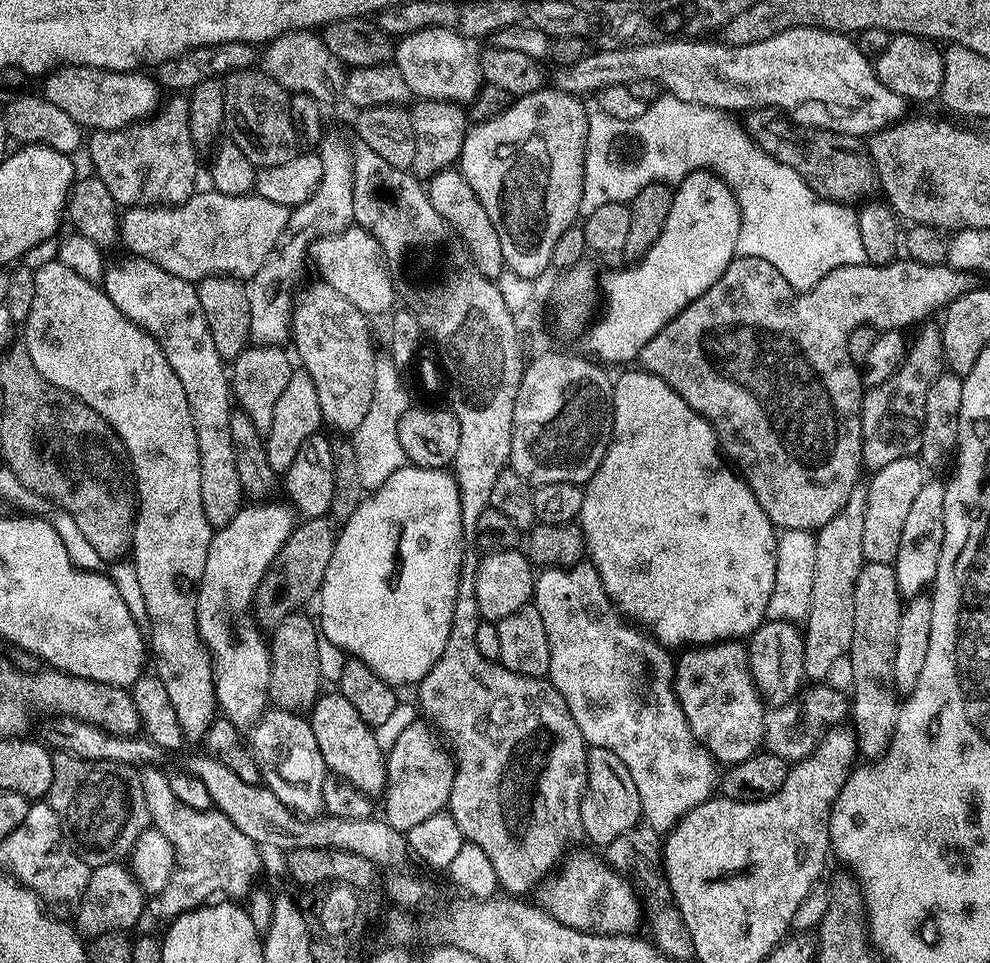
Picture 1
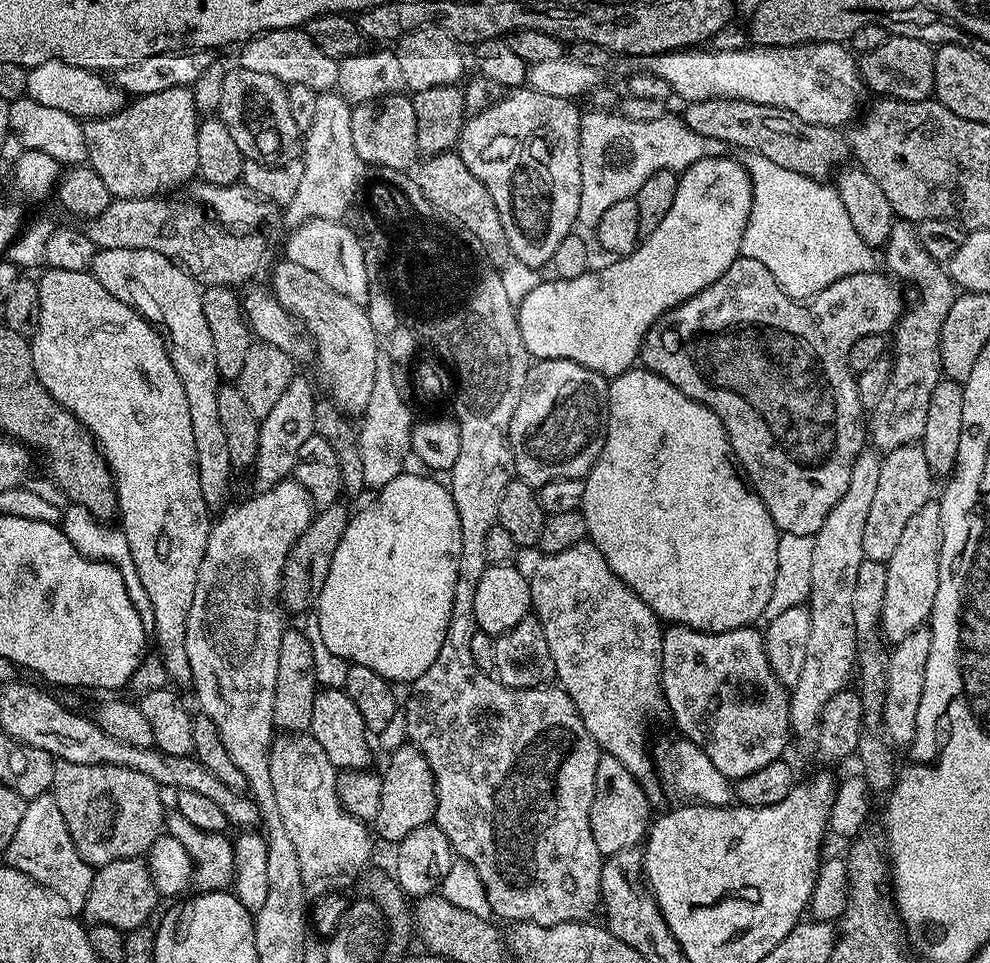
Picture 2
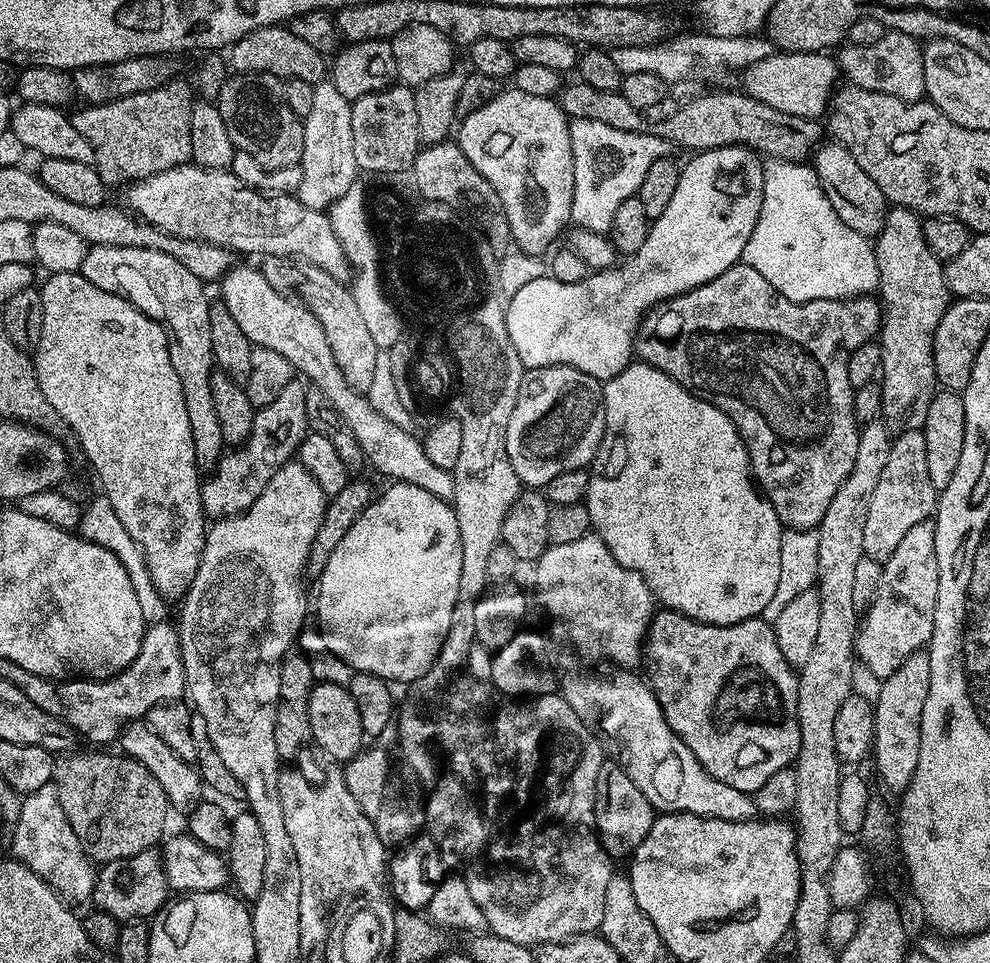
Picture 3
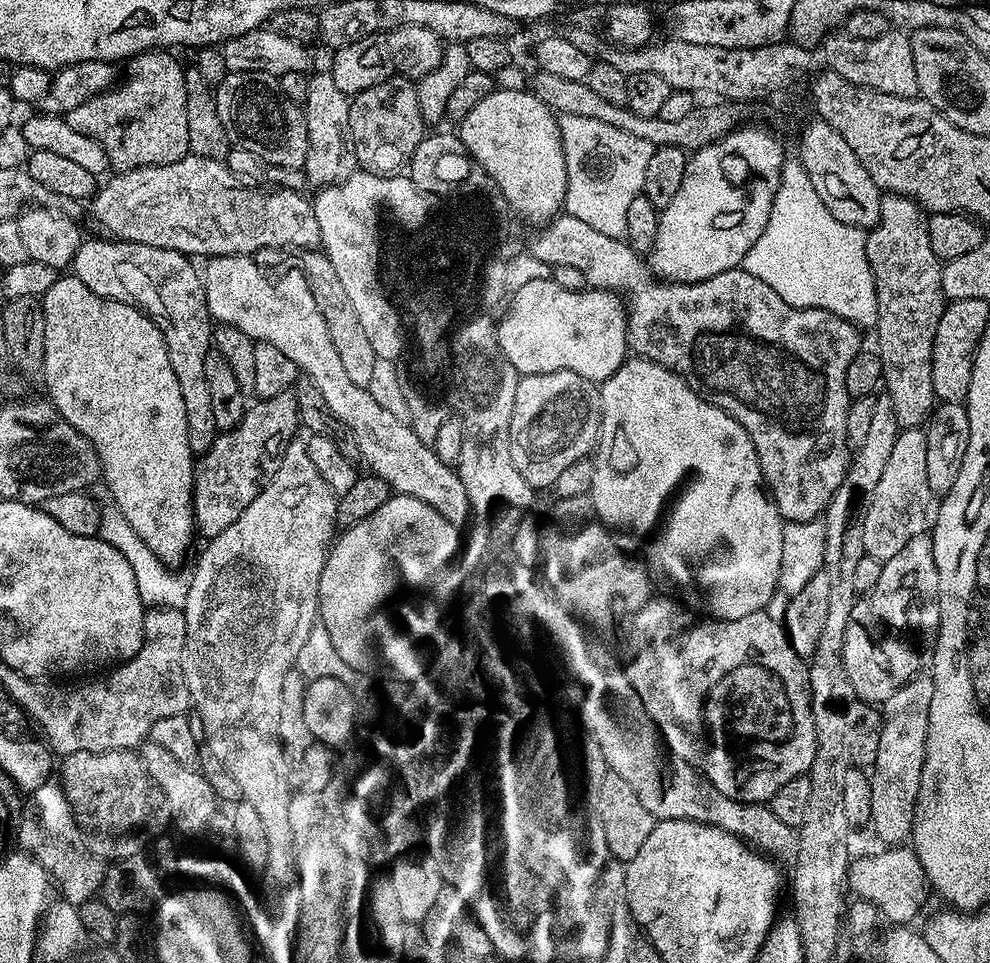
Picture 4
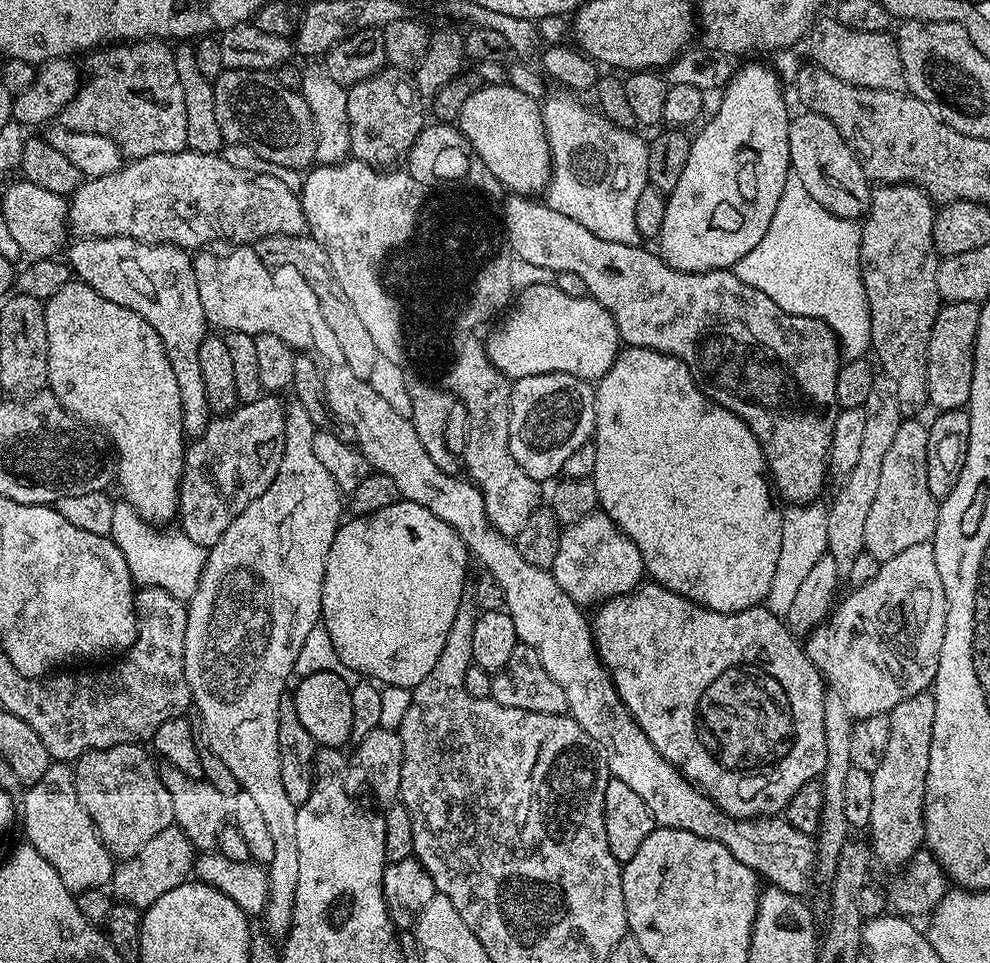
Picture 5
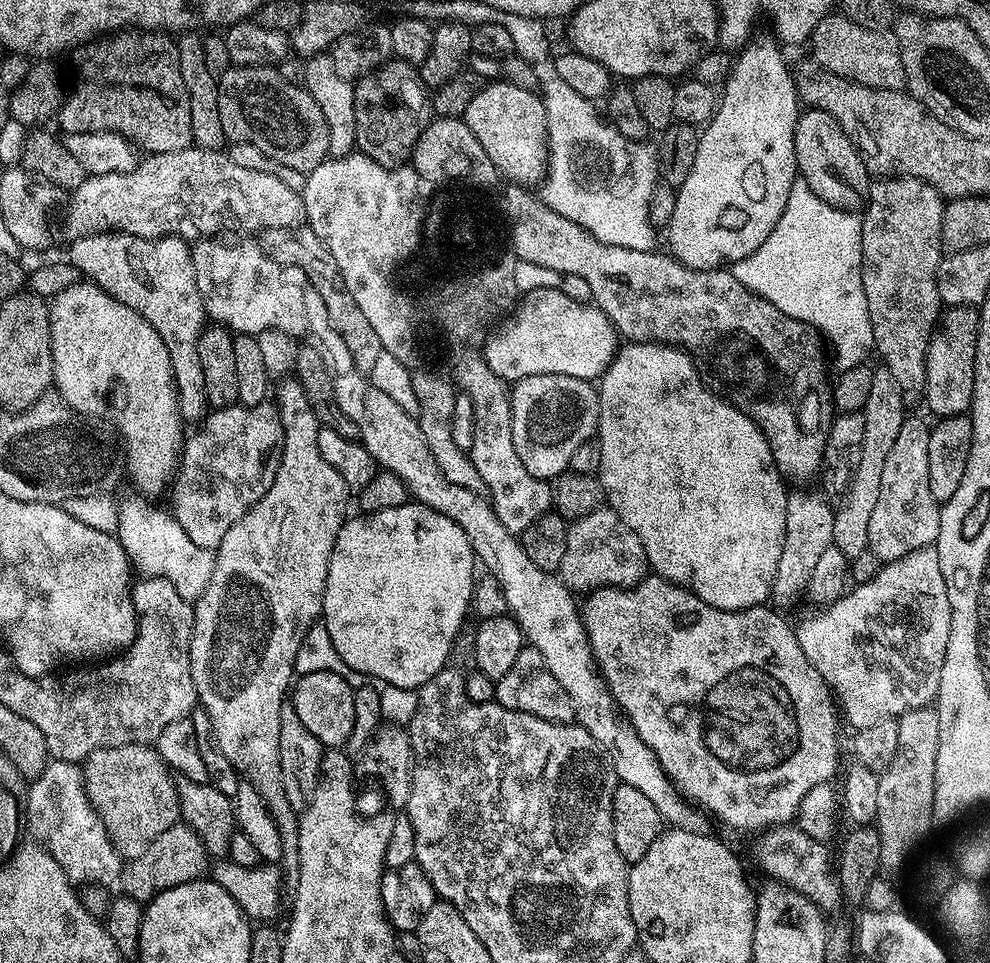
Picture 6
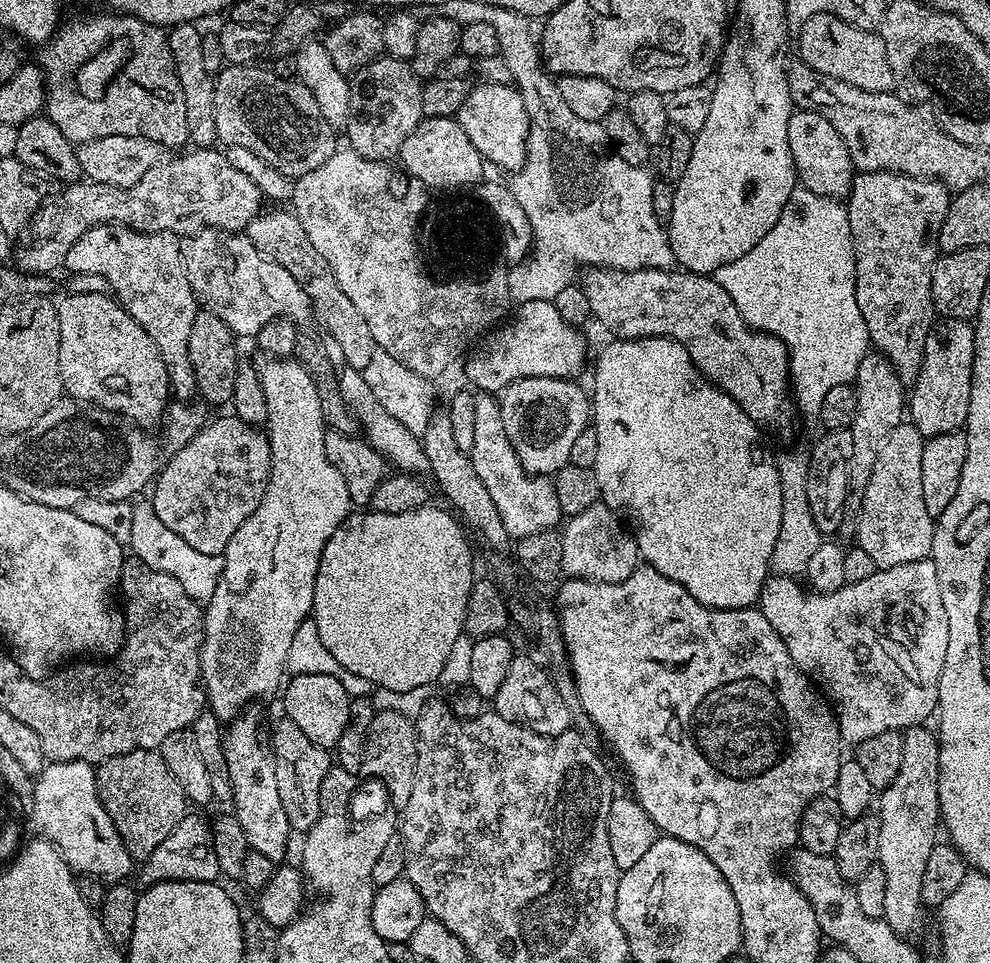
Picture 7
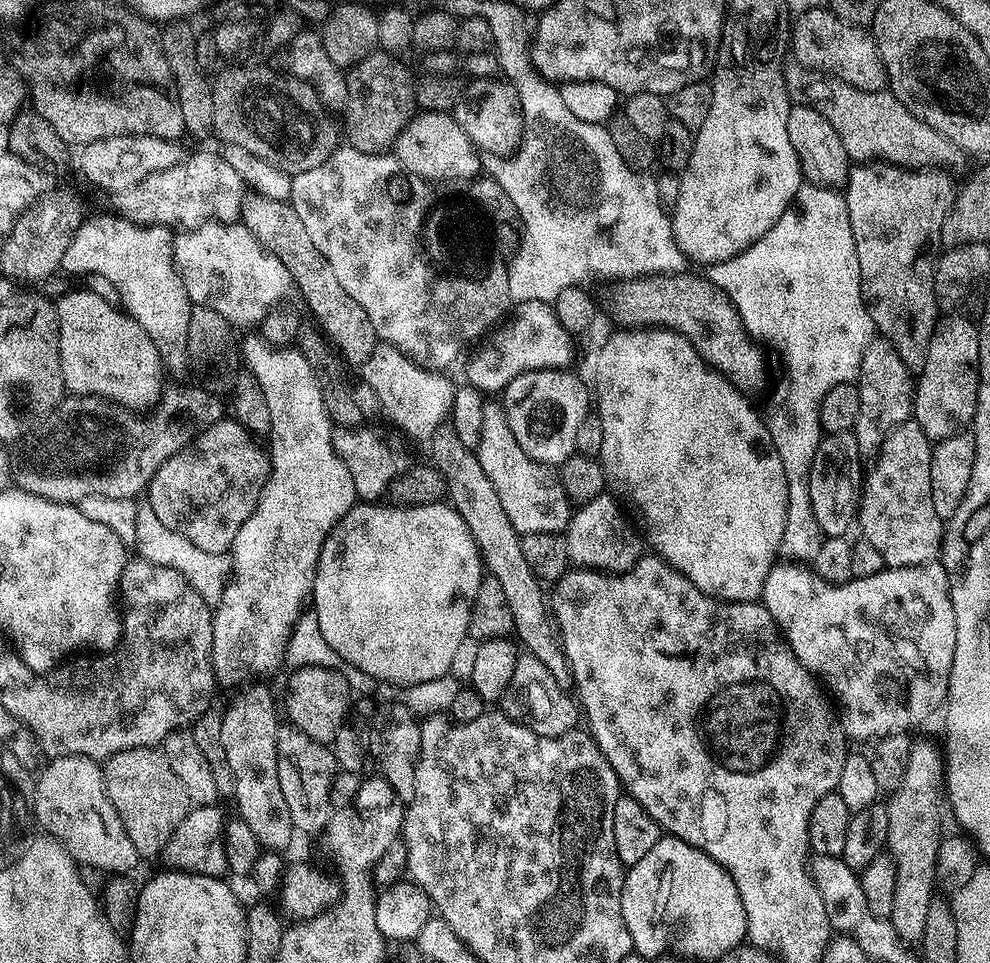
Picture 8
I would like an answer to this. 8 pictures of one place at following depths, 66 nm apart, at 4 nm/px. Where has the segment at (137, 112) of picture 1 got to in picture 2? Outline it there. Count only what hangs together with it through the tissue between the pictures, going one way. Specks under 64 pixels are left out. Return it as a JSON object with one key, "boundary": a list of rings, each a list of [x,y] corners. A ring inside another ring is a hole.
{"boundary":[[[60,60],[40,63],[27,74],[27,96],[40,106],[63,110],[79,120],[113,116],[126,103],[126,96],[103,75],[89,68],[76,67]]]}

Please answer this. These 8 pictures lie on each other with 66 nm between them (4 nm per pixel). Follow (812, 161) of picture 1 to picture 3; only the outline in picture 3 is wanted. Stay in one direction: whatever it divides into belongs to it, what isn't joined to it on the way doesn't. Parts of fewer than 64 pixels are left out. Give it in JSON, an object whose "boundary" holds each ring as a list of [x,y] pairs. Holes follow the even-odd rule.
{"boundary":[[[743,90],[708,92],[705,96],[694,97],[693,100],[685,99],[674,118],[666,118],[654,125],[656,135],[667,140],[669,145],[692,148],[693,153],[739,144],[742,148],[751,148],[764,158],[797,162],[807,161],[810,149],[821,143],[820,128],[822,132],[819,119],[807,120],[804,116],[782,114],[782,110],[766,106],[766,102],[749,96]]]}

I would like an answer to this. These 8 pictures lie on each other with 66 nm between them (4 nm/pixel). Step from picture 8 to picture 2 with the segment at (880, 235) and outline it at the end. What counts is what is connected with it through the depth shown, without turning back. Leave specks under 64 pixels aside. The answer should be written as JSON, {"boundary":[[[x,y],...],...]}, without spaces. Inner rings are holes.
{"boundary":[[[908,222],[893,223],[890,238],[882,249],[882,264],[885,264],[883,267],[897,281],[916,288],[917,296],[913,304],[911,301],[905,307],[900,323],[894,329],[896,356],[891,357],[890,382],[886,382],[882,398],[878,398],[878,406],[870,409],[870,419],[866,424],[871,447],[881,454],[887,454],[924,439],[926,410],[930,410],[930,394],[934,394],[934,386],[938,386],[942,379],[942,322],[946,322],[946,314],[950,314],[950,306],[954,306],[958,289],[955,282],[949,278],[947,267],[941,261],[930,258],[926,250],[922,250],[922,242],[915,227]]]}

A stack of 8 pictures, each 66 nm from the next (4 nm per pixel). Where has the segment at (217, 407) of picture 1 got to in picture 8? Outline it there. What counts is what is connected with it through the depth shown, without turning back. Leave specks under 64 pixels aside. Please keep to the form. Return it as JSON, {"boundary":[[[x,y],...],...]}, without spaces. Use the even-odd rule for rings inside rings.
{"boundary":[[[92,216],[89,220],[87,217],[73,234],[70,246],[66,246],[60,268],[72,278],[85,274],[103,274],[105,278],[110,278],[121,295],[119,307],[136,320],[146,334],[150,334],[150,342],[154,342],[165,369],[169,373],[180,372],[183,368],[185,371],[189,367],[186,337],[190,331],[190,314],[194,305],[186,294],[186,286],[182,286],[182,278],[172,257],[173,233],[162,224],[141,224],[132,220],[123,220],[120,216]]]}

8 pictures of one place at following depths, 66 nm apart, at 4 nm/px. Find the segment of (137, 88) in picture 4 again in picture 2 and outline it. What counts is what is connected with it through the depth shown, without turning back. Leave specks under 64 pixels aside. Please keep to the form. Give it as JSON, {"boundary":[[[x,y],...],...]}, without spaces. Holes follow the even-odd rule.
{"boundary":[[[191,88],[129,99],[113,116],[83,121],[87,163],[117,200],[159,197],[198,173],[198,113]]]}

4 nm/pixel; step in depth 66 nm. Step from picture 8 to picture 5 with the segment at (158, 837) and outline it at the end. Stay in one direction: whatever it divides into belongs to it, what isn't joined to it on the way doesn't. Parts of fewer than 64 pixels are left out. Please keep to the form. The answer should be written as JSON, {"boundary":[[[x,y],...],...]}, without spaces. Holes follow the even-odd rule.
{"boundary":[[[138,744],[95,748],[93,752],[82,754],[74,764],[78,800],[82,802],[86,814],[90,814],[102,842],[116,858],[138,855],[142,846],[150,842],[150,838],[158,838],[162,830],[173,827],[174,824],[174,802],[170,802],[170,790],[166,790],[162,782],[157,761],[151,755],[148,757],[144,750]]]}

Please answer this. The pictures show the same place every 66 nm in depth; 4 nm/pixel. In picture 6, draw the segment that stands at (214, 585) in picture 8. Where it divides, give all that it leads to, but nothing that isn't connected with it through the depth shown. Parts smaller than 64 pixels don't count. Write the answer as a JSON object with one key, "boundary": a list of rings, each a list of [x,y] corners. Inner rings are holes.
{"boundary":[[[132,496],[129,500],[119,501],[120,518],[115,535],[124,547],[128,563],[133,569],[140,571],[141,577],[157,576],[166,578],[174,585],[174,590],[182,594],[189,602],[200,599],[210,582],[210,574],[214,574],[216,557],[213,549],[194,546],[186,530],[178,526],[171,511],[159,508],[140,496]]]}

